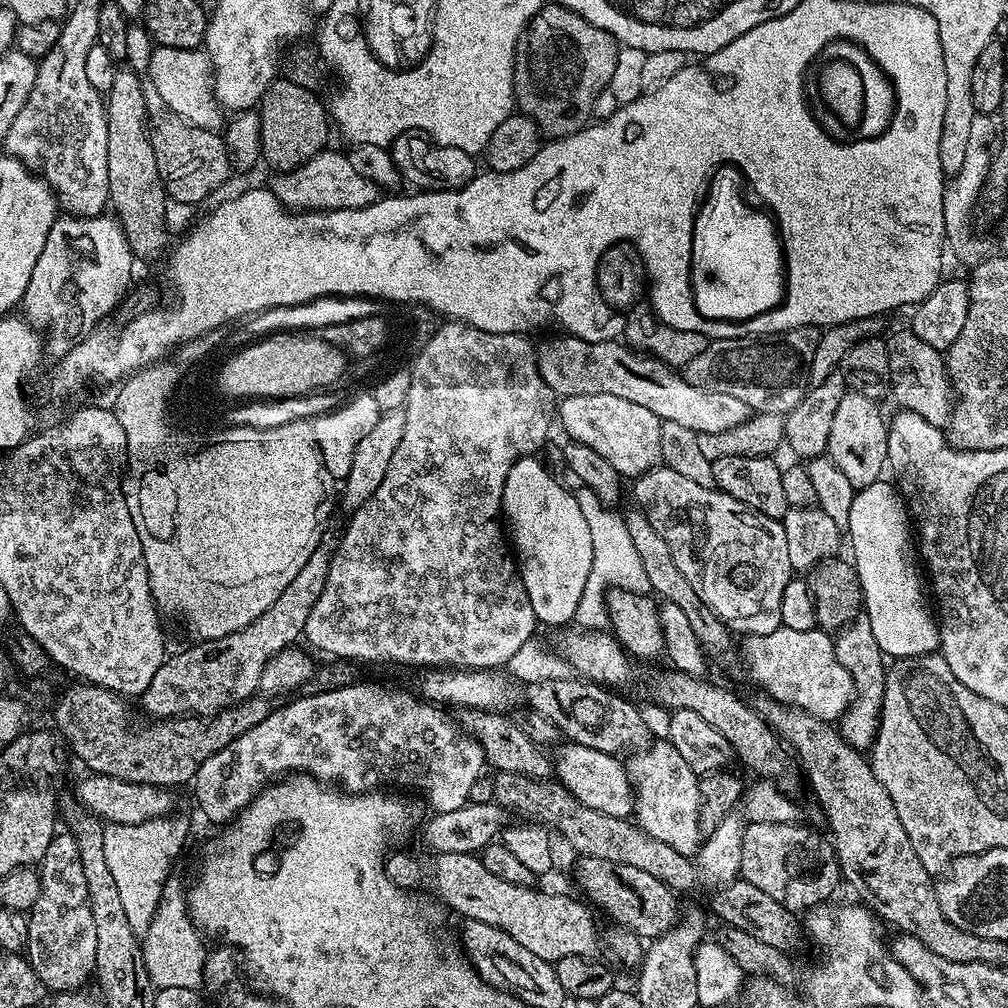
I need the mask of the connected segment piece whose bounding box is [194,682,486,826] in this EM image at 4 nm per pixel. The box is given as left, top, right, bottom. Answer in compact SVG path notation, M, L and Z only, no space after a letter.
M363 682L325 692L313 691L311 695L302 696L285 708L273 707L272 713L262 718L258 726L246 730L246 734L234 738L230 746L222 746L218 754L210 754L210 758L198 766L194 781L196 804L204 811L206 819L219 826L227 825L281 774L307 774L343 791L355 793L375 792L385 786L392 790L408 787L428 799L433 813L458 810L469 803L473 783L485 775L482 746L451 715L447 716L443 707L415 695L412 697L408 692L395 692L380 684Z

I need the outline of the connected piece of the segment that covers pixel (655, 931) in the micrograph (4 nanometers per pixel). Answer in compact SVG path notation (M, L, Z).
M585 856L577 861L576 880L580 883L581 890L585 892L583 895L597 909L600 907L613 920L611 922L613 925L628 928L648 942L675 927L682 912L682 908L676 905L677 893L658 878L654 878L654 874L646 874L646 870L638 870L638 866L626 866L622 862L606 862L602 858Z

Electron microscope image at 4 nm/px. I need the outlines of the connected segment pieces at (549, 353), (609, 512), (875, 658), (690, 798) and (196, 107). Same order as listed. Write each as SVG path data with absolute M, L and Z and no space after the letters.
M560 334L543 349L539 349L536 365L550 390L557 397L573 396L574 394L614 394L614 398L626 398L630 402L638 402L638 406L646 406L662 422L678 422L698 434L720 434L722 430L734 430L742 422L746 422L750 410L742 398L734 398L731 394L718 394L718 390L702 390L702 386L694 386L685 380L679 371L664 364L656 356L646 352L638 352L629 348L627 343L619 339L590 342L577 336Z
M583 486L577 487L574 495L582 515L586 518L586 526L590 530L590 546L592 547L592 565L590 578L586 578L586 590L582 590L582 602L578 602L575 623L584 630L604 630L609 627L608 594L610 590L647 593L650 589L650 578L646 578L646 570L642 566L642 558L638 558L638 550L630 539L630 530L626 530L626 522L615 507L609 506L594 494L594 490Z
M863 614L835 633L834 643L838 662L842 662L842 666L846 666L856 687L856 694L852 697L851 706L838 721L838 731L840 737L850 746L868 750L876 740L876 731L880 728L880 711L884 705L886 657L884 651L878 646L878 641L874 638L874 630L870 630L867 616Z
M664 738L657 739L643 754L629 755L626 767L636 793L635 823L639 824L643 832L650 834L650 838L658 838L658 842L674 846L678 854L695 857L702 843L701 777L698 773L690 770L688 763L682 759L682 754L678 754L678 750L674 750L674 746Z
M153 47L148 60L147 79L157 90L163 107L172 111L173 117L184 120L199 128L220 130L226 124L226 112L216 101L212 89L212 63L207 52L200 48Z

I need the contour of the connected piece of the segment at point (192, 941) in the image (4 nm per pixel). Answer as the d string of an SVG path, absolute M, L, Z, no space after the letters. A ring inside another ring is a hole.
M166 890L161 894L157 912L144 937L144 961L153 985L164 987L188 987L195 989L204 979L205 937L188 914L188 897L183 891Z

